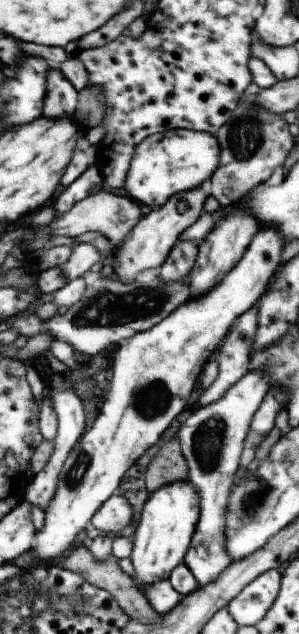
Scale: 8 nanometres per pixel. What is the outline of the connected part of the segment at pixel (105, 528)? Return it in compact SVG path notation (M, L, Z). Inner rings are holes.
M122 495L112 497L93 515L90 520L94 528L107 535L119 536L133 517L131 503Z

